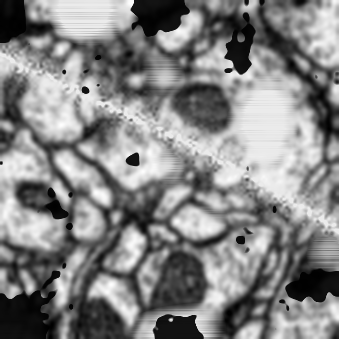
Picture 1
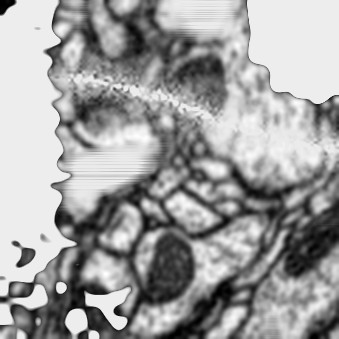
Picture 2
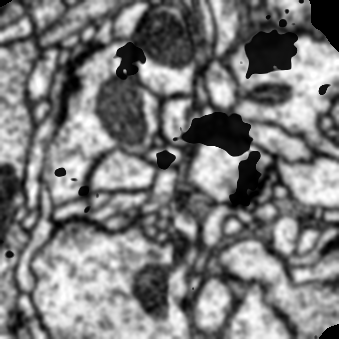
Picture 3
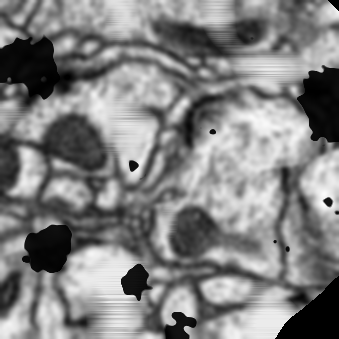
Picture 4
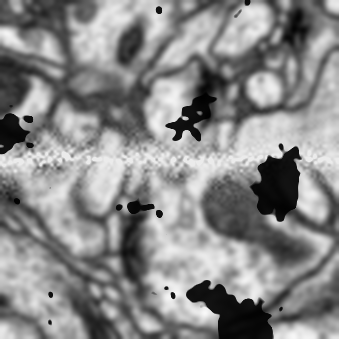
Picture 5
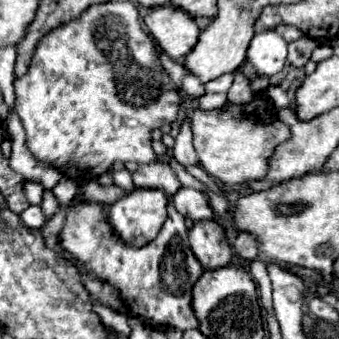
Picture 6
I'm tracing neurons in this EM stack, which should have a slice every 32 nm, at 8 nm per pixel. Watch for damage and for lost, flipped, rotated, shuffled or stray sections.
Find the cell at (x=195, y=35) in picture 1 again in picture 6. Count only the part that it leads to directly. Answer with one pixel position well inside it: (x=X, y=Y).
(x=170, y=27)

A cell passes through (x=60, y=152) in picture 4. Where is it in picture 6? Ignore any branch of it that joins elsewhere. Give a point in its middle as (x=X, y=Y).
(x=159, y=281)

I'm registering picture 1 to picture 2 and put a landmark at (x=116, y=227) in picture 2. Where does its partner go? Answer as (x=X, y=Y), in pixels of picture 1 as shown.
(x=122, y=254)

